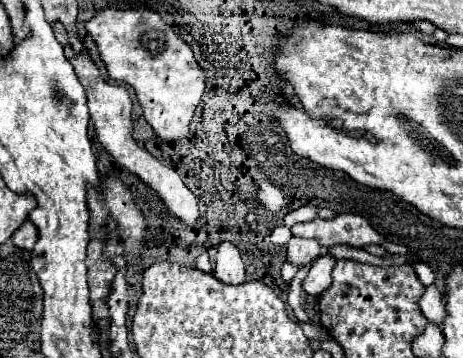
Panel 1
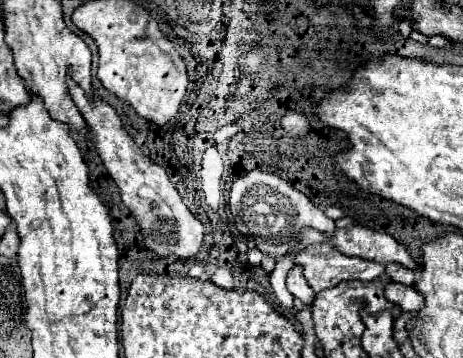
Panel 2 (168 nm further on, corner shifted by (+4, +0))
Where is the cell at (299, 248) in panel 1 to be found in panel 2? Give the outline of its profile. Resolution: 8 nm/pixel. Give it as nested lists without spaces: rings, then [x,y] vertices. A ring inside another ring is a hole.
[[[291,267],[289,273],[287,273],[287,289],[293,297],[301,299],[305,305],[311,305],[313,299],[315,299],[315,293],[313,289],[309,289],[305,277],[303,277],[303,271],[299,267]]]

